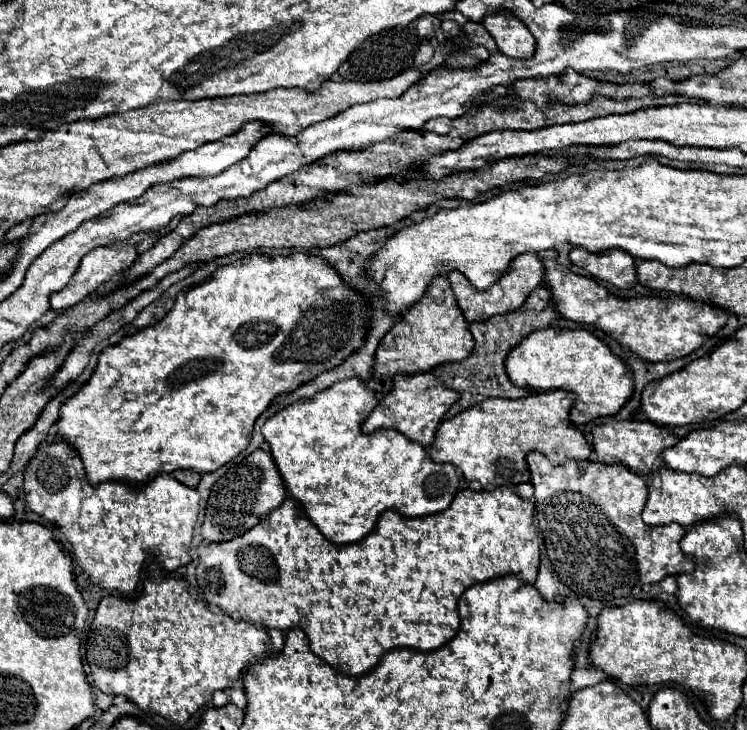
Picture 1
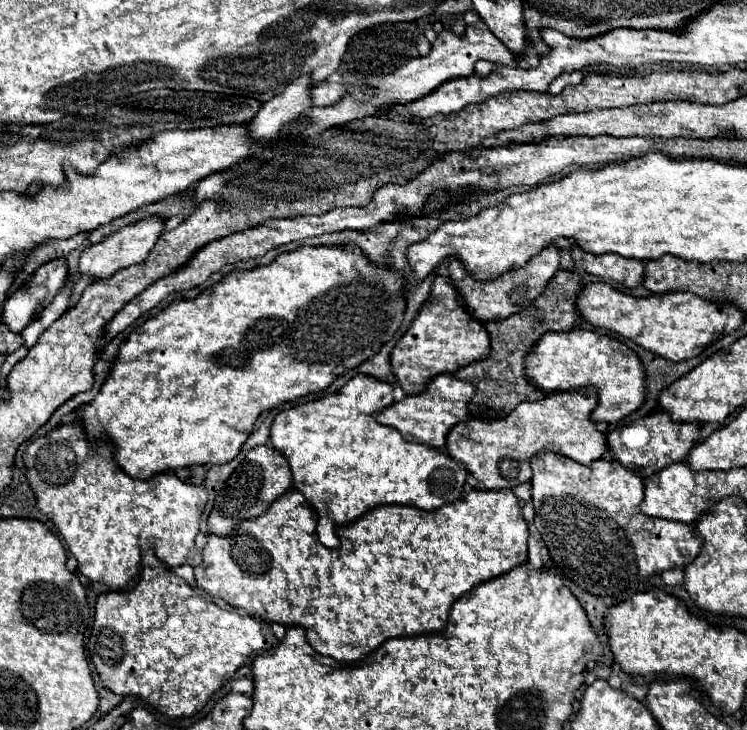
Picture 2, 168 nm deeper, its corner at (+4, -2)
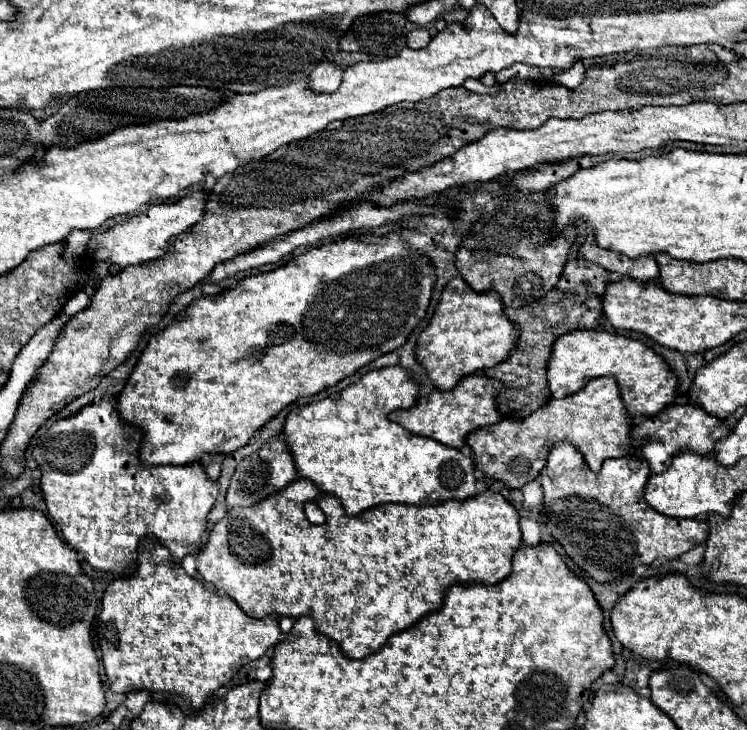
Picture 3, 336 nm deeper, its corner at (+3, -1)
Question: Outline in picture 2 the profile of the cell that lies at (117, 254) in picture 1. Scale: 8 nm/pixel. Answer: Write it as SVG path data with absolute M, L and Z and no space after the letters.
M152 215L152 217L146 217L146 219L140 219L132 225L126 225L126 227L120 227L118 231L110 233L106 239L102 239L100 243L96 245L90 245L82 251L82 257L80 257L80 273L86 273L90 277L110 277L114 275L116 271L120 269L126 269L130 265L136 265L136 263L144 263L148 253L152 251L152 247L156 245L158 237L164 233L164 223L166 219L160 217L160 215Z

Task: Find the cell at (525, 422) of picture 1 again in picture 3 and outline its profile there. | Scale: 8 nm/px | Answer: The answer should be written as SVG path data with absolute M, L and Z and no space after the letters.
M603 376L589 380L585 388L567 398L549 400L527 418L503 418L493 426L485 426L481 430L477 428L467 436L467 446L473 452L473 462L477 470L481 470L485 478L499 482L509 490L515 490L523 488L527 482L539 476L549 450L557 442L573 444L583 454L587 466L593 472L597 472L607 458L621 458L625 454L631 454L631 424L633 420L625 412L617 382L611 376Z

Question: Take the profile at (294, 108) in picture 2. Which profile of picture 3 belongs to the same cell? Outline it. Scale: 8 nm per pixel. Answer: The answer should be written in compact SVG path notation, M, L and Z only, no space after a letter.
M321 62L307 76L307 86L315 94L331 94L331 92L335 92L339 88L341 72L343 72L343 68L335 66L333 62Z

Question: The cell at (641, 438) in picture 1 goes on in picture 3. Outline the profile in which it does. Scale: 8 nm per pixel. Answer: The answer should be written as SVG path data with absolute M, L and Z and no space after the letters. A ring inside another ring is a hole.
M677 404L663 410L663 420L647 418L636 425L631 432L631 438L637 446L637 456L647 460L653 474L661 474L669 468L673 456L681 452L695 452L701 456L709 454L713 452L715 442L719 438L725 438L729 432L731 428L727 428L721 418L705 412L703 408L697 408L695 404ZM640 438L649 438L649 442L643 442Z

